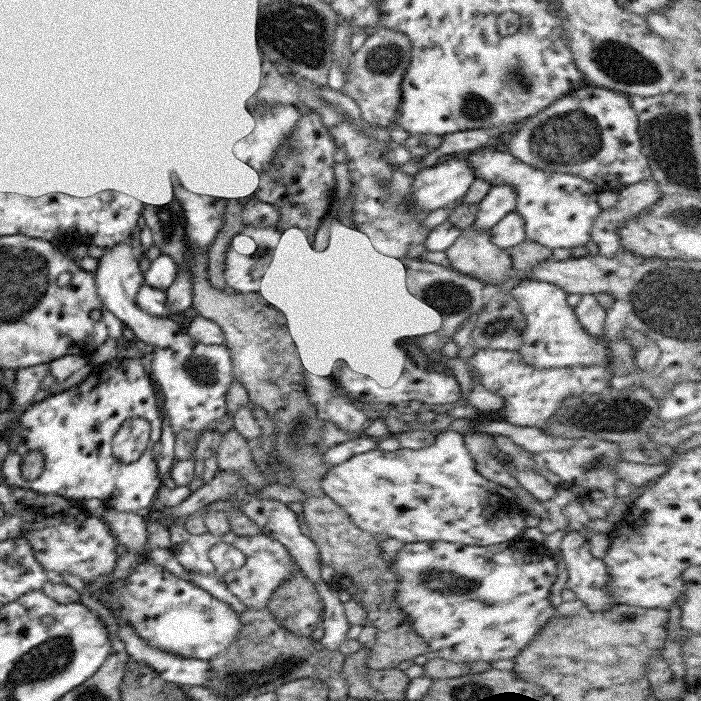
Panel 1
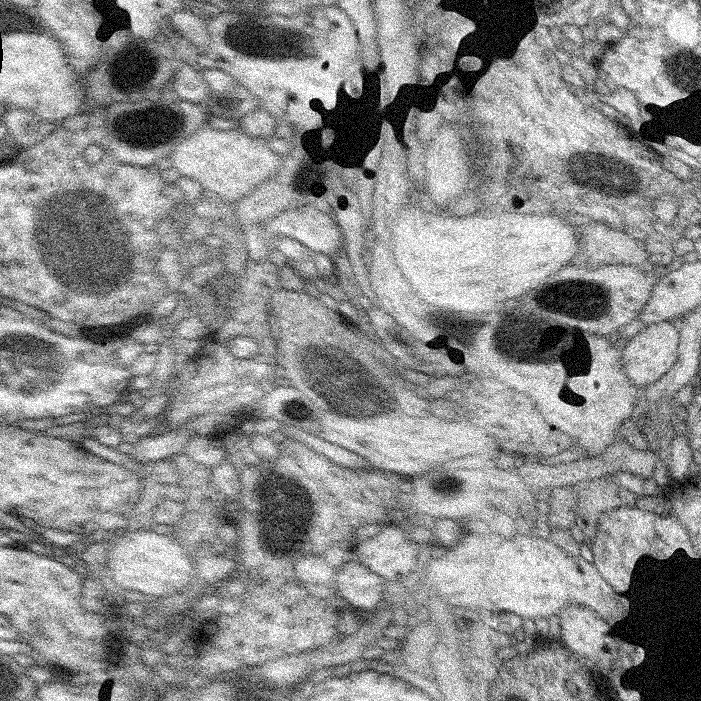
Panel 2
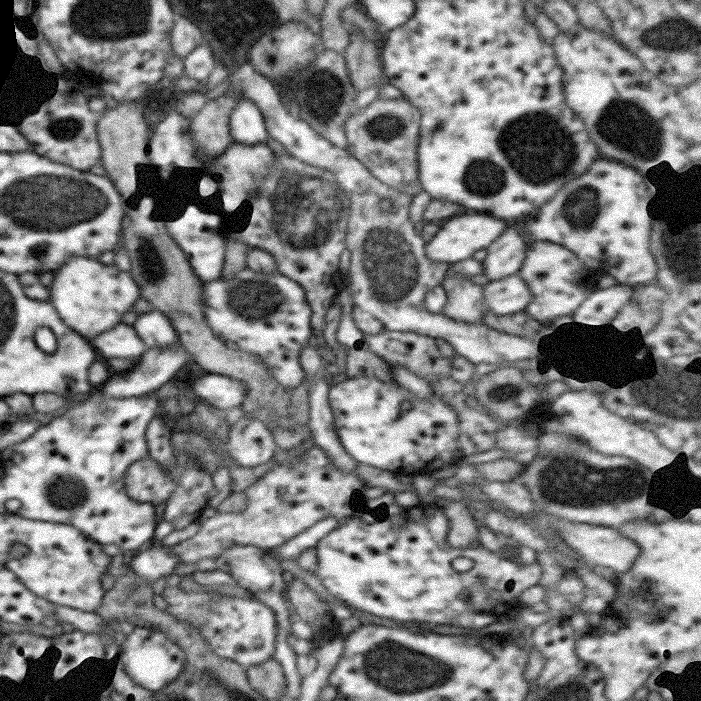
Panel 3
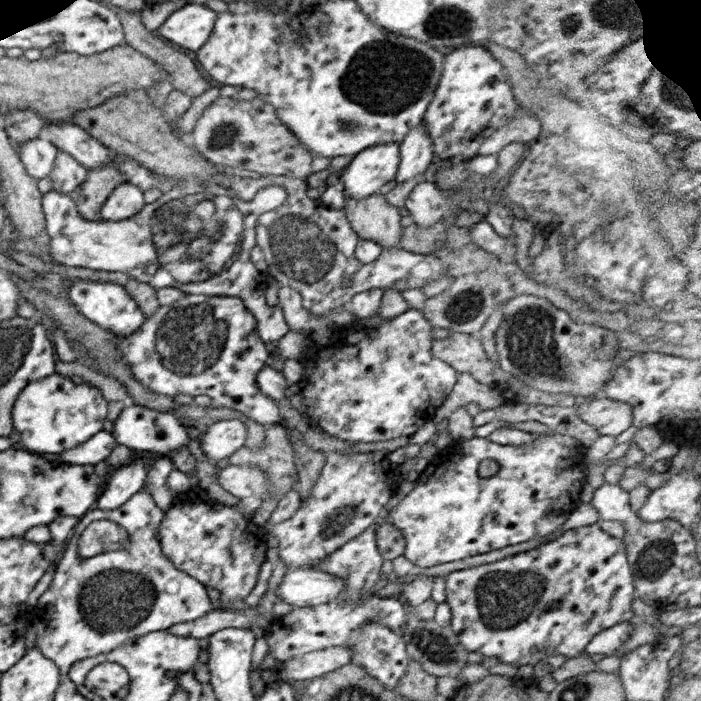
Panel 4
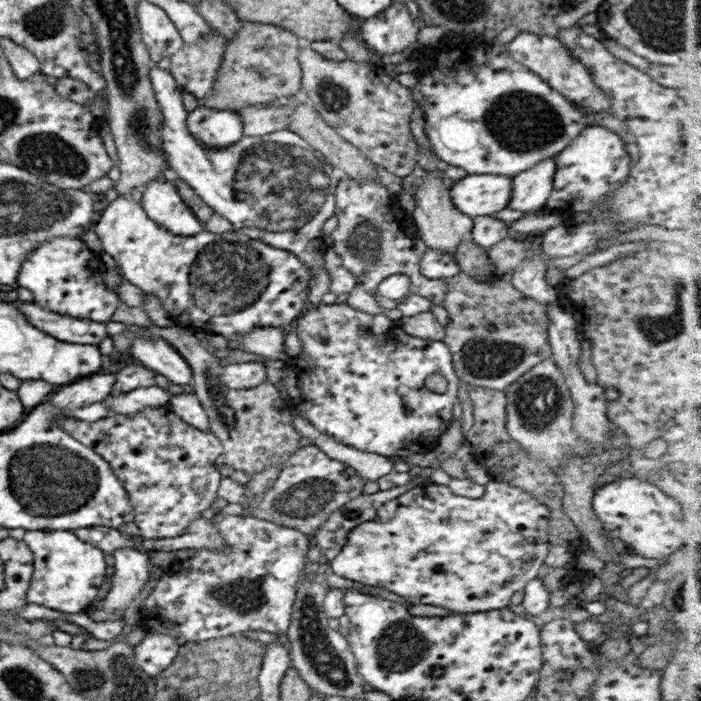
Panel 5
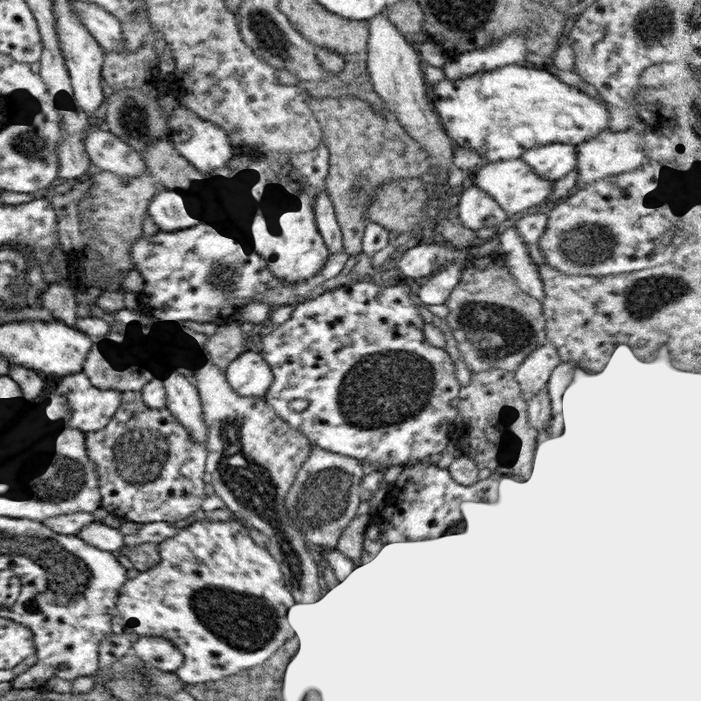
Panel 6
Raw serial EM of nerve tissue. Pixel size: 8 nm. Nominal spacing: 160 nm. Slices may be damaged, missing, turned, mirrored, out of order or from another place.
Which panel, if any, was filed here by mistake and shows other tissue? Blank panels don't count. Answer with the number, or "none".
2

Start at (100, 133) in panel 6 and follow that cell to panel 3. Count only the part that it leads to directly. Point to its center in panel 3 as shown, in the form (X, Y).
(56, 120)

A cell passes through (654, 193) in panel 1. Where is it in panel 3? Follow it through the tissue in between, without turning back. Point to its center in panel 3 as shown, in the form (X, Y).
(593, 315)

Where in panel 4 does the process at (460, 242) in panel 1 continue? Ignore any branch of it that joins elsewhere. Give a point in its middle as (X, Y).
(373, 217)

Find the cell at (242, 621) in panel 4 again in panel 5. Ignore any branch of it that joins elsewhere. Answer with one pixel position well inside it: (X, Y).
(109, 540)

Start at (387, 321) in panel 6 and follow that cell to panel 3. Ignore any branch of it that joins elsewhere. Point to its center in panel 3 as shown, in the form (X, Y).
(375, 431)

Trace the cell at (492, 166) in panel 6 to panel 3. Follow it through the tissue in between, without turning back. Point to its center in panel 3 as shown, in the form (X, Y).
(458, 239)

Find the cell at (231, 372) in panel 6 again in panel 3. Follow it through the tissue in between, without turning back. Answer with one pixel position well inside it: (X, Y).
(222, 392)

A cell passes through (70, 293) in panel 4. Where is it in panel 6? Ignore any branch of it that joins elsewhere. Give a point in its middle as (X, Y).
(171, 211)

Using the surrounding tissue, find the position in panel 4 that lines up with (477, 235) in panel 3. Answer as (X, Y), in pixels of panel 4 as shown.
(372, 178)

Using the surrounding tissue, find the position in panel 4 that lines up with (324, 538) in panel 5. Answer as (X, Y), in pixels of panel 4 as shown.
(385, 538)

